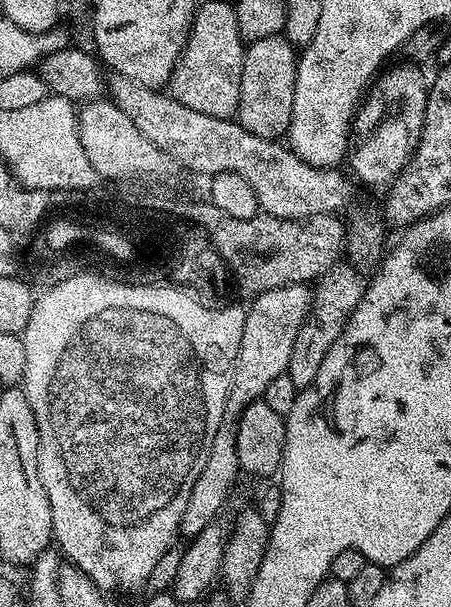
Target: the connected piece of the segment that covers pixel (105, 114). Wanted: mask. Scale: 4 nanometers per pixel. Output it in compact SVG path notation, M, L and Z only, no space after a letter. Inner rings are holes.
M98 98L88 101L82 108L77 116L79 138L81 146L87 148L87 160L91 160L97 170L107 174L110 180L149 170L150 158L158 152L117 104L107 98Z

